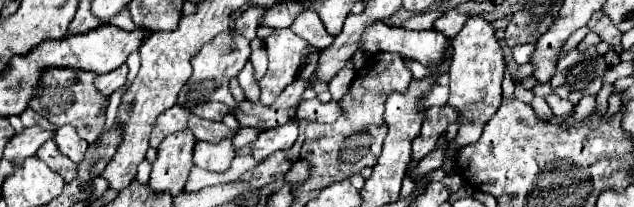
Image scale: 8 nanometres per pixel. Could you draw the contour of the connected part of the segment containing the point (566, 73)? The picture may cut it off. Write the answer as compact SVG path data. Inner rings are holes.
M594 46L584 52L572 50L558 60L556 74L550 78L550 86L560 98L578 104L580 98L598 94L606 68L604 56L600 56Z

